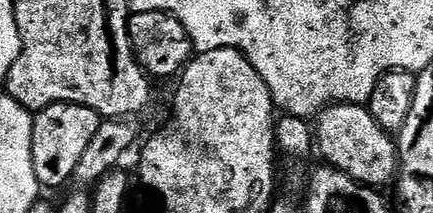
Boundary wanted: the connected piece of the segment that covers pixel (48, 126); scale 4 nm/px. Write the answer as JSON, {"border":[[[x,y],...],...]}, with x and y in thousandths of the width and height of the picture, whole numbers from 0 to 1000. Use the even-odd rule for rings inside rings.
{"border":[[[118,488],[81,531],[74,568],[74,718],[79,723],[79,817],[104,887],[139,883],[164,850],[173,784],[217,629],[226,620],[236,549],[217,516],[178,488]]]}

